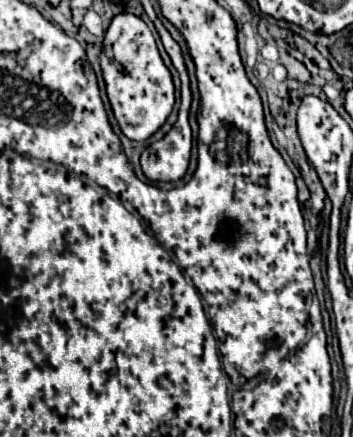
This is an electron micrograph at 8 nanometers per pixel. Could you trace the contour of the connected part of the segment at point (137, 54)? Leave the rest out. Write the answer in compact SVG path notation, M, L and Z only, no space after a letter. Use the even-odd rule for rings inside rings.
M119 13L113 17L103 41L101 69L107 97L123 135L133 141L147 141L171 115L175 105L175 87L173 77L159 55L155 37L143 19L131 13Z

